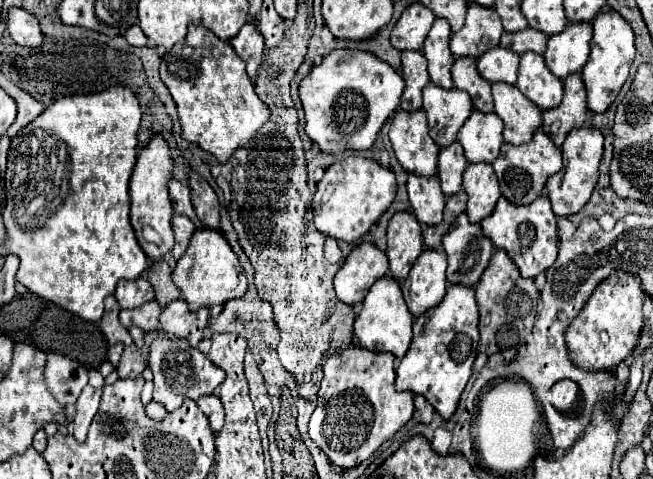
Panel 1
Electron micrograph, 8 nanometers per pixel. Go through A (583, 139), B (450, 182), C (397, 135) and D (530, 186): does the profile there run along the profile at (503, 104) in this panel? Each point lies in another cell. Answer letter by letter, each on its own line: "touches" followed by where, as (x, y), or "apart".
A: apart
B: apart
C: apart
D: touches (522, 143)

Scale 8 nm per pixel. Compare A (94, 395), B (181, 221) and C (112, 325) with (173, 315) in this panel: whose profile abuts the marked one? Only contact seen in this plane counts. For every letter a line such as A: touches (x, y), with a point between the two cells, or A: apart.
A: apart
B: apart
C: apart

